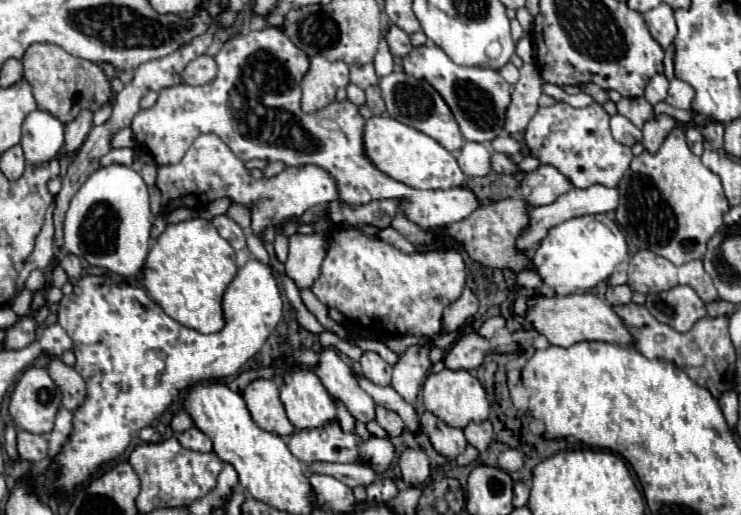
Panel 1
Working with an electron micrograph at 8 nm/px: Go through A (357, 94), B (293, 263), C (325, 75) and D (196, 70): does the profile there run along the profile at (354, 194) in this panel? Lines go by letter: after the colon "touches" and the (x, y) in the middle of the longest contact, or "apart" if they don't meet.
A: touches (351, 102)
B: apart
C: touches (300, 93)
D: touches (205, 82)

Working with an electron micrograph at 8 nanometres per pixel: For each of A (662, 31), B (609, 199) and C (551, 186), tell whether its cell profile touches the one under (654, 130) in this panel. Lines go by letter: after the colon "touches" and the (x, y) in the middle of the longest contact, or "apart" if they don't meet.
A: apart
B: apart
C: apart

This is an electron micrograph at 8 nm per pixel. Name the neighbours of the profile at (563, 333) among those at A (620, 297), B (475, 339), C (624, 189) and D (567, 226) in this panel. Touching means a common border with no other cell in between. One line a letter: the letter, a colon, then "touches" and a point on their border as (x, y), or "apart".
A: touches (606, 300)
B: apart
C: apart
D: touches (565, 294)

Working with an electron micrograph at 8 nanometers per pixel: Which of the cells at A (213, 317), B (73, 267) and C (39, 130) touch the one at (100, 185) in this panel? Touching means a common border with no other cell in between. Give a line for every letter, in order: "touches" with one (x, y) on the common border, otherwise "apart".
A: touches (145, 258)
B: touches (75, 254)
C: apart

